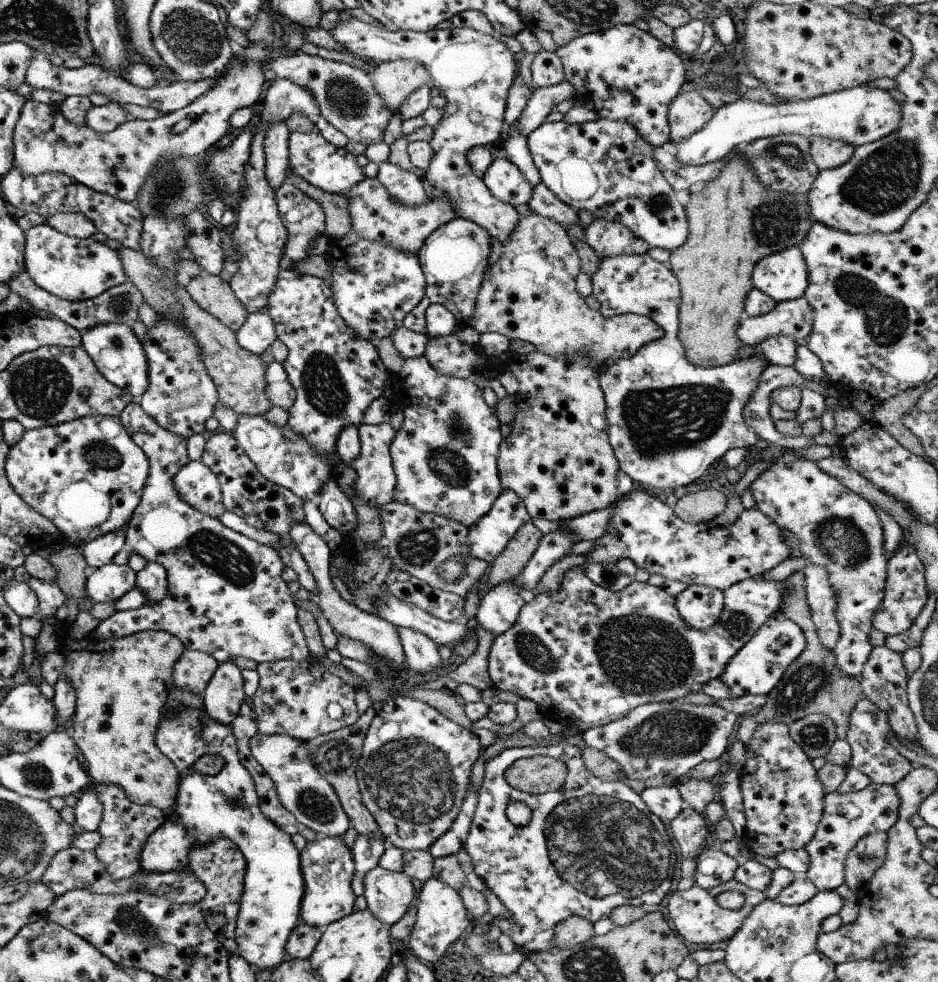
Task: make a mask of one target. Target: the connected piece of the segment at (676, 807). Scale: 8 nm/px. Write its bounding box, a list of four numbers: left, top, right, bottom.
[638,785,685,821]

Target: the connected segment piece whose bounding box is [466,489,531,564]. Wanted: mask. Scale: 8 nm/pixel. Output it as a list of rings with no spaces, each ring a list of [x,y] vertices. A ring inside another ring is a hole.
[[[502,489],[489,512],[467,531],[471,555],[491,564],[505,548],[515,531],[530,520],[521,499],[509,489]]]

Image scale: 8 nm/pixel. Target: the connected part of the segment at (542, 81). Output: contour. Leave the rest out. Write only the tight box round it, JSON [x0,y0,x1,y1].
[530,50,564,87]

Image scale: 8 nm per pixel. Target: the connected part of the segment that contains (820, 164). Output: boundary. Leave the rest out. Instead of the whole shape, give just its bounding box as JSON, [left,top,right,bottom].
[809,137,854,171]

